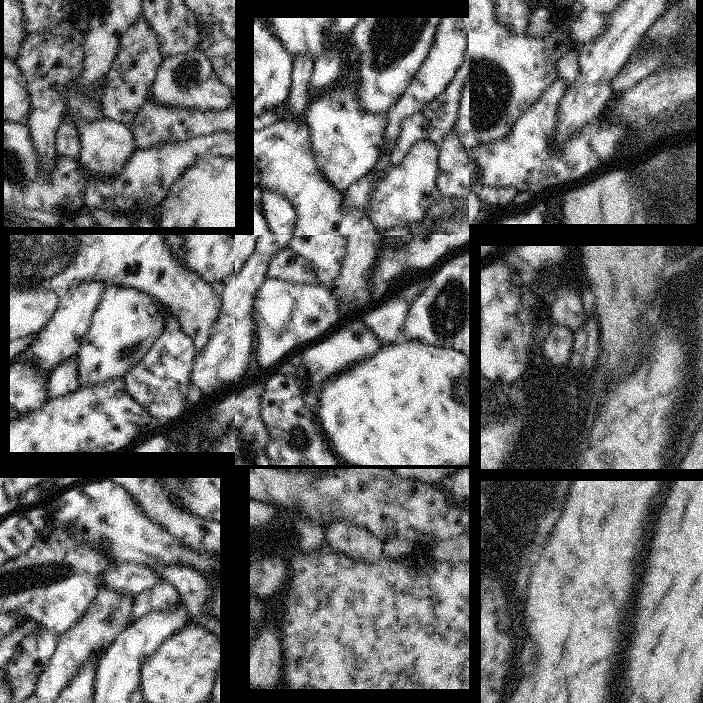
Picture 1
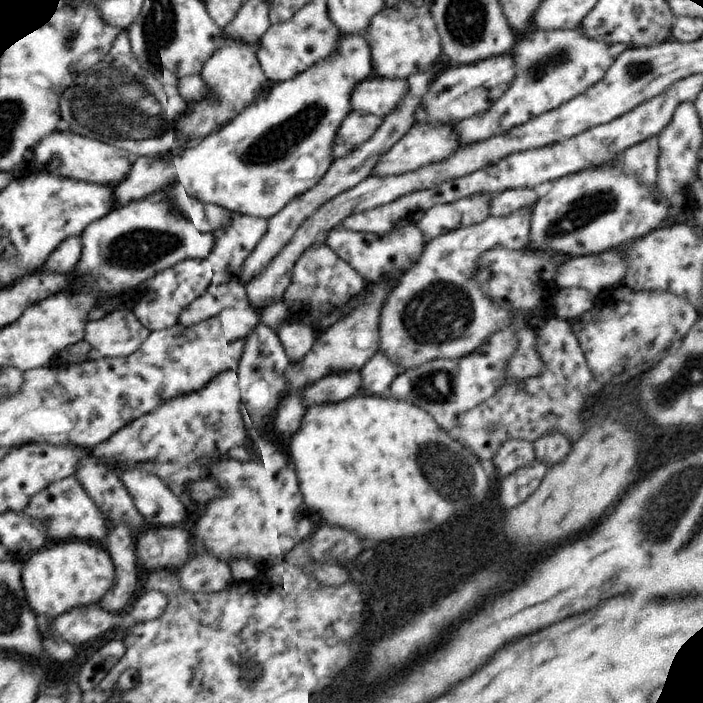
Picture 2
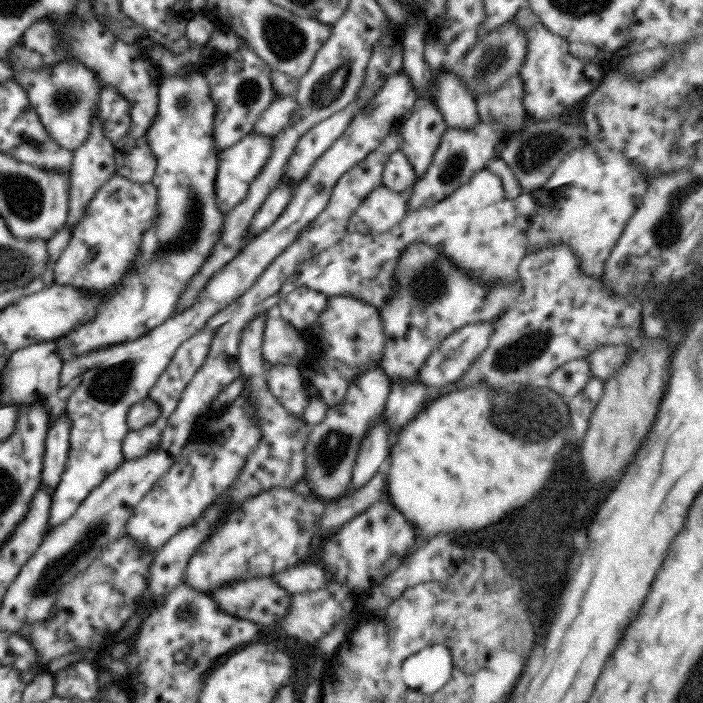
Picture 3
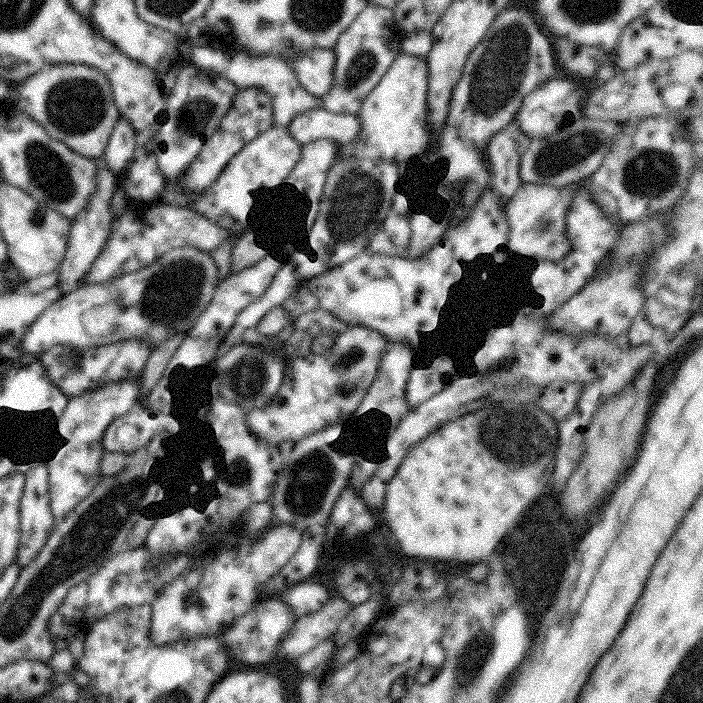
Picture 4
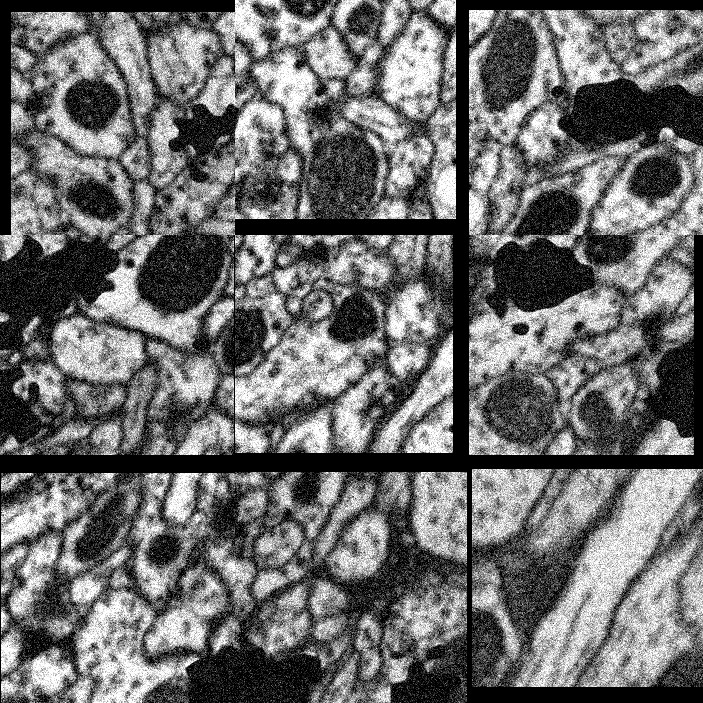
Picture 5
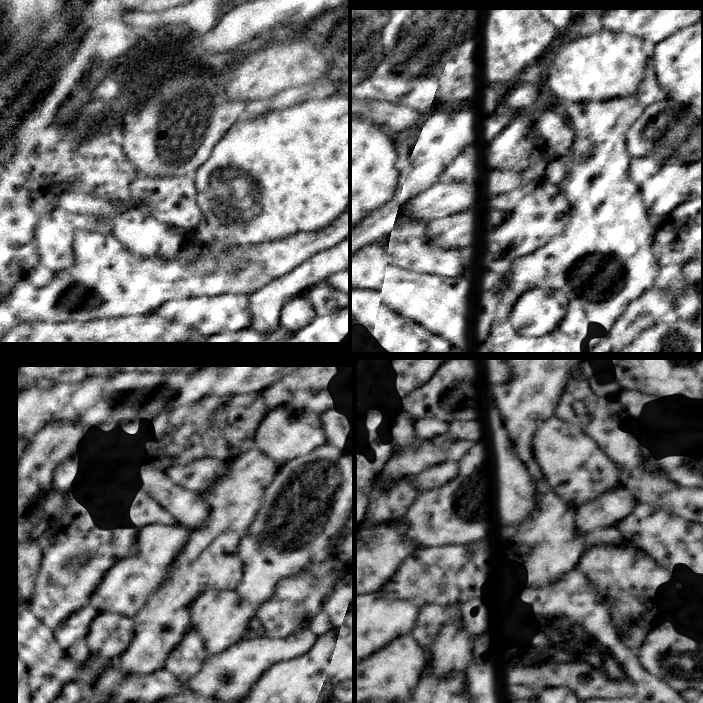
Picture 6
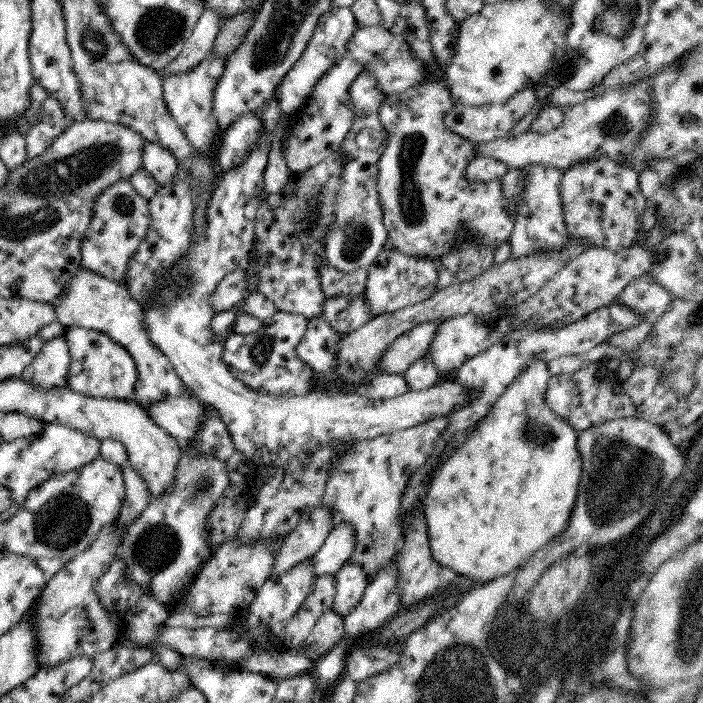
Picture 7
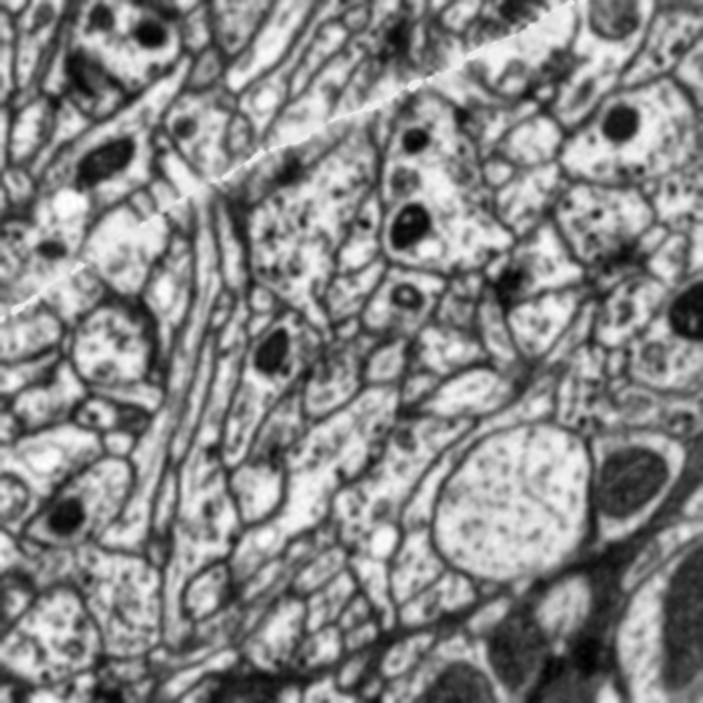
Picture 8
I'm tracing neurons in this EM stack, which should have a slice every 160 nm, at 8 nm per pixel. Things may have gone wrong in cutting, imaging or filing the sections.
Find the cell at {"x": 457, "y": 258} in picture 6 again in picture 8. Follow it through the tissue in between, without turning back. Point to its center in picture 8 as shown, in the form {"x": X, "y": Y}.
{"x": 368, "y": 512}

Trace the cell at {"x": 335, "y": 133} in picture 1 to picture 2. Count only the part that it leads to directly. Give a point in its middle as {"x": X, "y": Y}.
{"x": 424, "y": 144}

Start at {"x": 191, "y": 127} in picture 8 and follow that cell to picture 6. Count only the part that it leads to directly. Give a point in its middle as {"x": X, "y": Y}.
{"x": 390, "y": 674}

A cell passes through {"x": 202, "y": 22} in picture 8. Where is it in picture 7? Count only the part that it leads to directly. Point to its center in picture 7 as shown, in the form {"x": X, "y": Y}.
{"x": 231, "y": 1}

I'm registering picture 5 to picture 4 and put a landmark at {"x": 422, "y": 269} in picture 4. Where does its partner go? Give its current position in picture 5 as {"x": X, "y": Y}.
{"x": 413, "y": 240}

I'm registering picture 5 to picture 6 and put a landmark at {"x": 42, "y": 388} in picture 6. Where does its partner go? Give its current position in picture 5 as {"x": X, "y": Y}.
{"x": 630, "y": 186}

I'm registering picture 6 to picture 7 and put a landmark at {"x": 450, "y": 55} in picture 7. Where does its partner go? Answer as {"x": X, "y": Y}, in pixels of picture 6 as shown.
{"x": 135, "y": 584}

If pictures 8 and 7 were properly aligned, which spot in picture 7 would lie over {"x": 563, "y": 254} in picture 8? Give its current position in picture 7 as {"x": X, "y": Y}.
{"x": 556, "y": 258}

